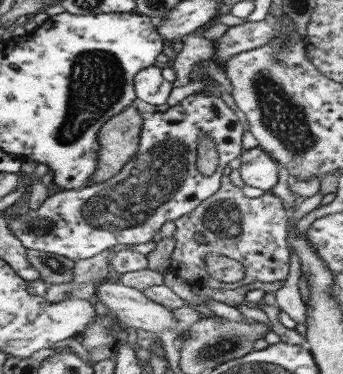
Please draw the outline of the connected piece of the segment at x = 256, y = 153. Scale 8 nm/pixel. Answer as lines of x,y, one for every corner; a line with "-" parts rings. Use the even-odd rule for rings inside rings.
259,145
251,150
245,150
241,158
240,171
248,185
266,191
271,190
279,182
277,164

